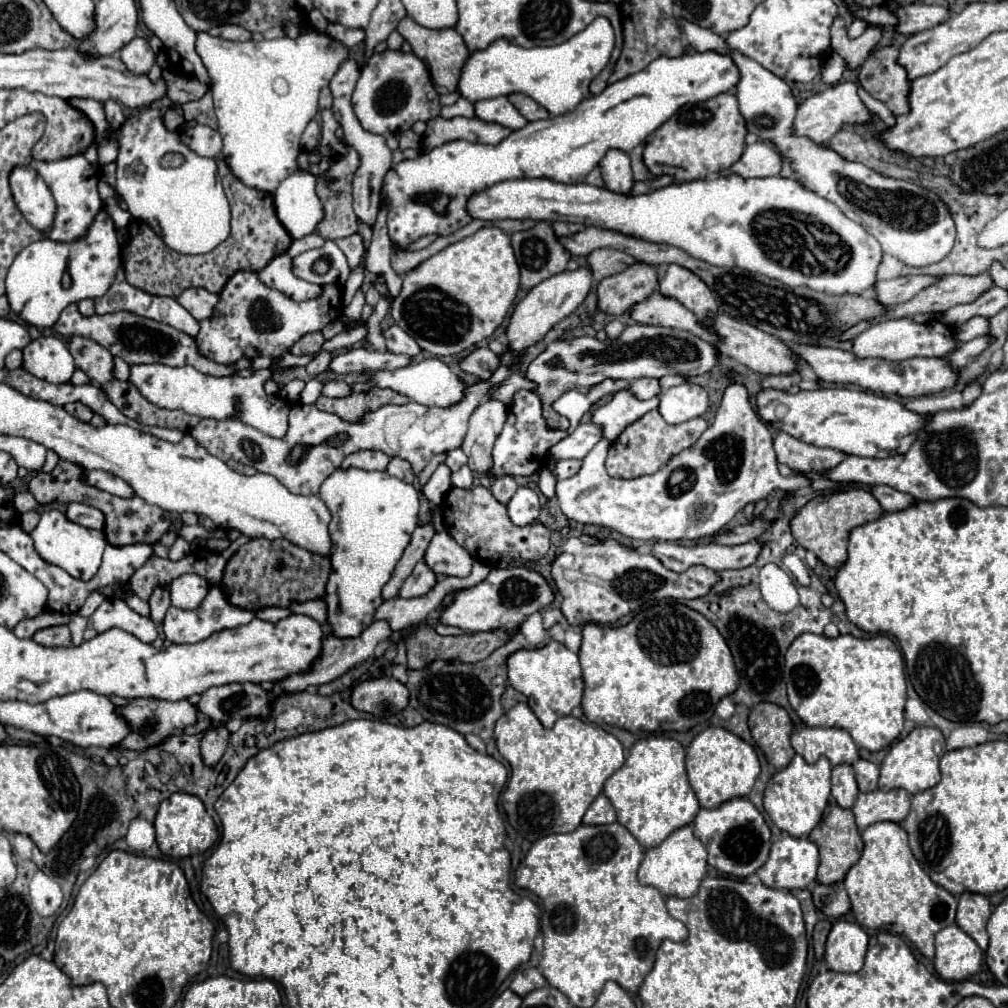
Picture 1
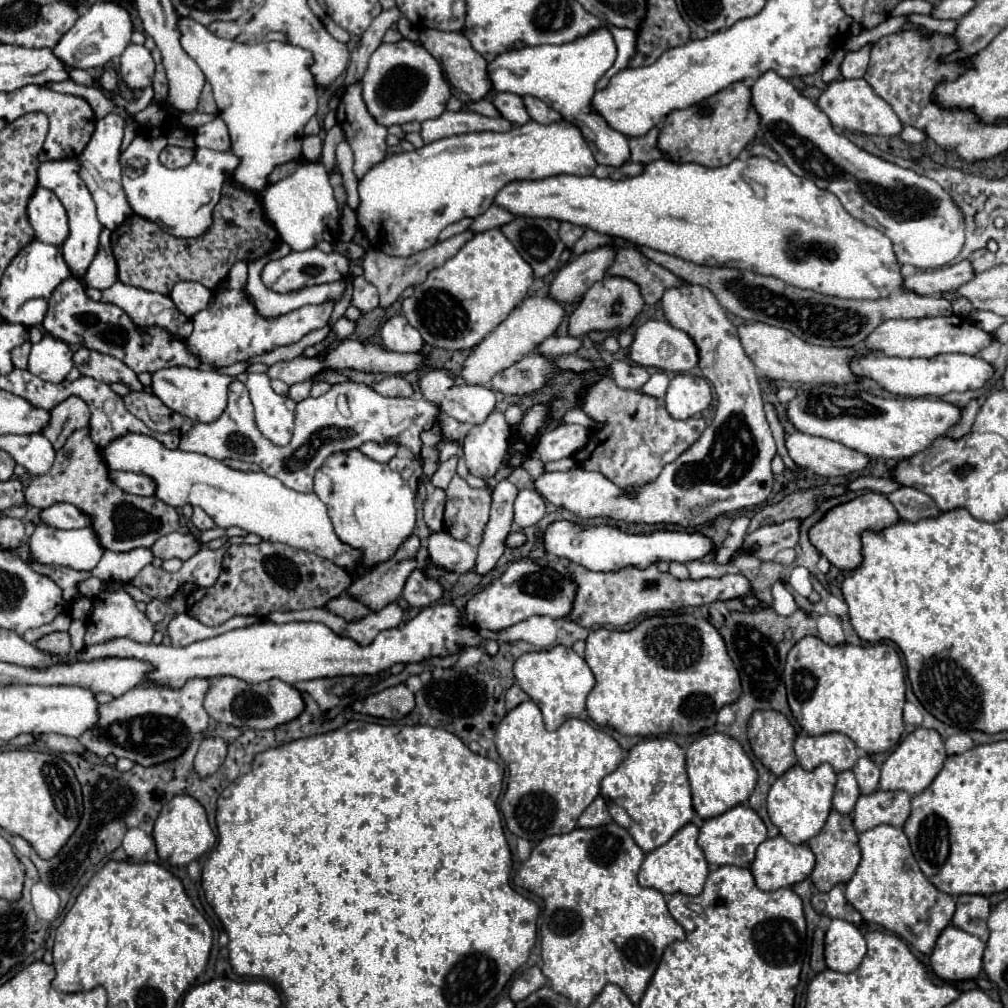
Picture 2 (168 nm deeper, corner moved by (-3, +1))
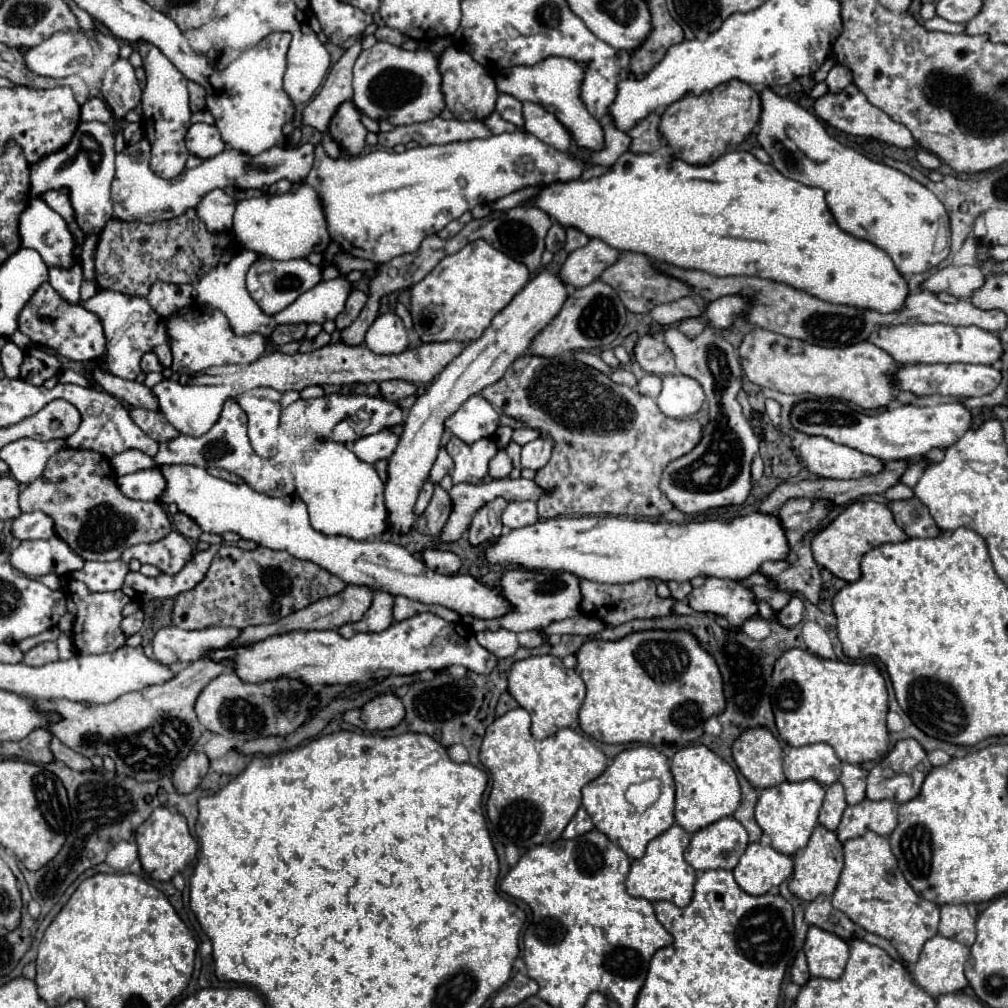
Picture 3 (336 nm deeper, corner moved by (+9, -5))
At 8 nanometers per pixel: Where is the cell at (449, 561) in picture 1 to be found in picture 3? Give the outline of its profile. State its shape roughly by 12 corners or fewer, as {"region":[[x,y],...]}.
{"region":[[426,549],[424,563],[442,575],[454,575],[460,559],[452,551]]}

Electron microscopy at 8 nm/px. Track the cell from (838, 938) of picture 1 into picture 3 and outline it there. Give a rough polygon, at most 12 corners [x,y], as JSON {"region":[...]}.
{"region":[[820,927],[804,941],[810,975],[838,979],[846,941]]}

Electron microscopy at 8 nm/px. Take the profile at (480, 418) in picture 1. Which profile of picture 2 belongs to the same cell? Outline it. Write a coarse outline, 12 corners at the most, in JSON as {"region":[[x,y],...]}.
{"region":[[500,411],[472,425],[462,441],[466,467],[494,477],[510,425]]}

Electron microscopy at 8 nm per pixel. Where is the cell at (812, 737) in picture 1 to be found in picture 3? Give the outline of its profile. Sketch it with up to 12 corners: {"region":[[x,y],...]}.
{"region":[[826,743],[791,747],[786,781],[814,779],[828,787],[840,759]]}

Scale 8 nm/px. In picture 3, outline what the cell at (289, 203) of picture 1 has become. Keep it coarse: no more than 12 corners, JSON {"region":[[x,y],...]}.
{"region":[[310,185],[240,201],[232,233],[276,261],[330,243]]}

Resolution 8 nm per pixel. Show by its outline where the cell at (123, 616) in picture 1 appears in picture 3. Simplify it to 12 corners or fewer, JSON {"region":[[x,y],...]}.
{"region":[[82,581],[66,589],[78,607],[76,653],[116,651],[130,599],[122,591],[90,593]]}

